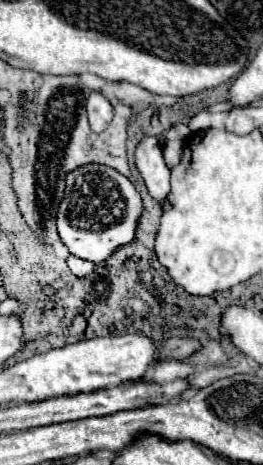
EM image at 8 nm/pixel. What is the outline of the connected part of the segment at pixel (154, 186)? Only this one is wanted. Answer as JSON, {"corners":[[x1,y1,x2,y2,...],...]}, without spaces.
{"corners":[[146,136,136,146,136,166,148,186,148,192,162,202,170,192,170,170,162,158,162,146,154,136]]}

